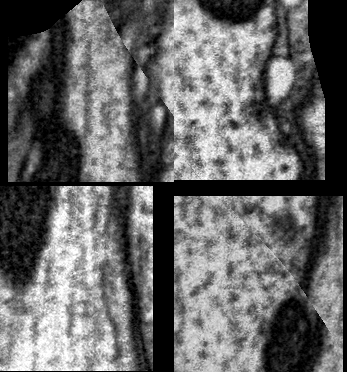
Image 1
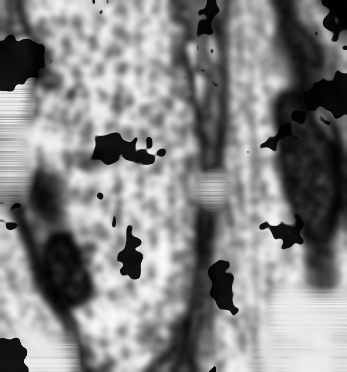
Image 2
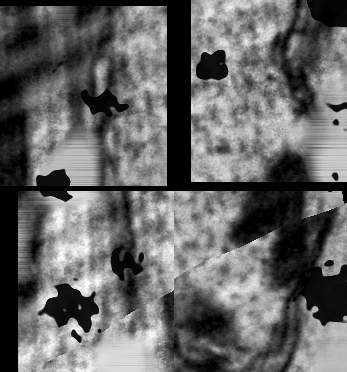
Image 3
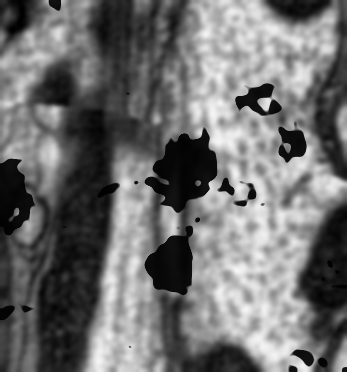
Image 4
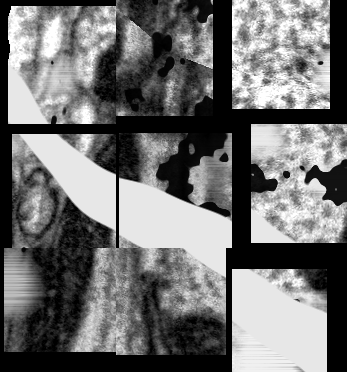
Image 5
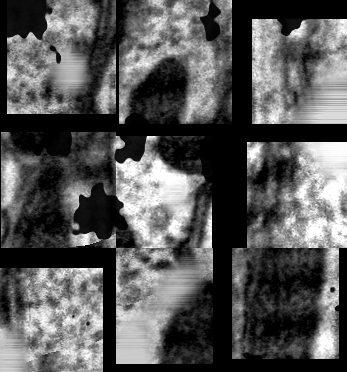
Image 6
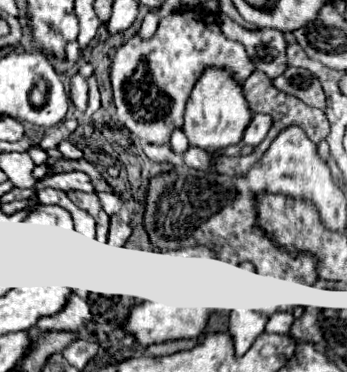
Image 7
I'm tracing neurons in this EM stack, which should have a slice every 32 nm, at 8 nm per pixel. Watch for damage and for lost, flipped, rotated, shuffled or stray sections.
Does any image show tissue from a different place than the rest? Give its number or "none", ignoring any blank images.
7

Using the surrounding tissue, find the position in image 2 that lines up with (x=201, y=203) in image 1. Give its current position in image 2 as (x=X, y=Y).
(x=142, y=125)

